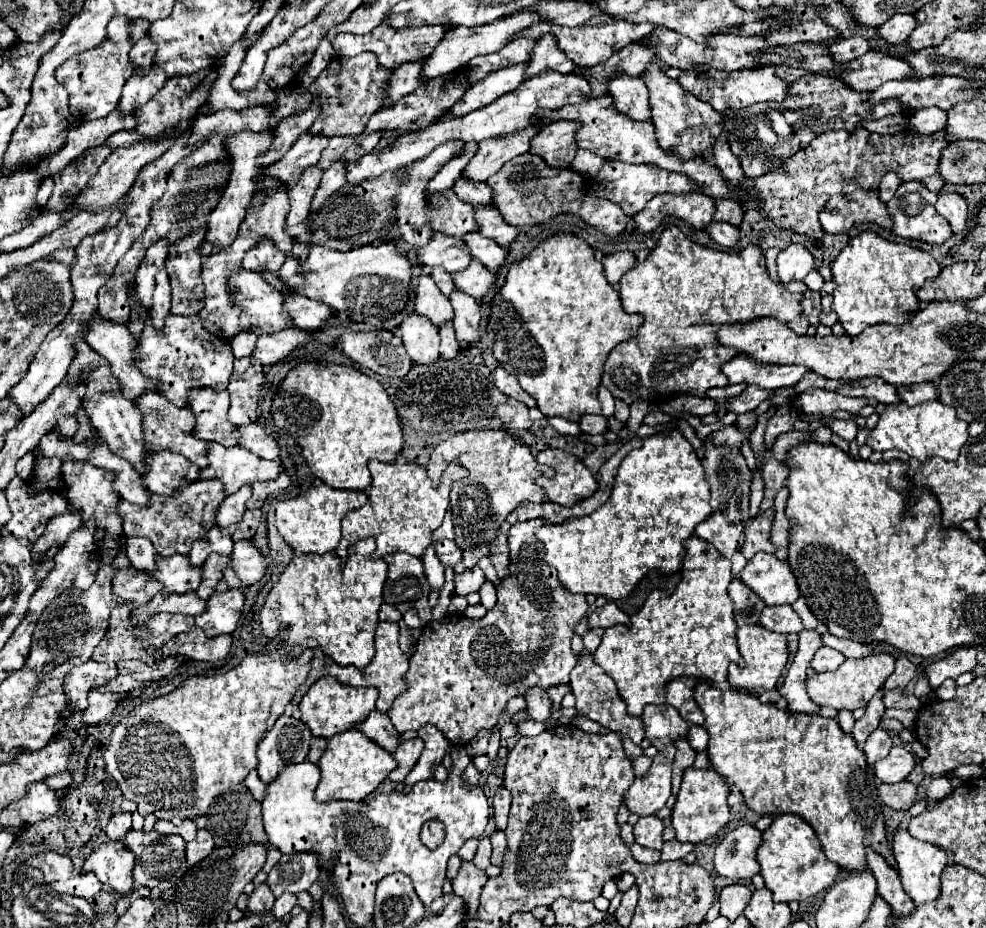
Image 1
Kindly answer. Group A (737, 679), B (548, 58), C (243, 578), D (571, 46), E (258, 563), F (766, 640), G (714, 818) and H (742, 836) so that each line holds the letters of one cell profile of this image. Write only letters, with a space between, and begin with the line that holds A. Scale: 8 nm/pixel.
A F
B
C E
D
G
H

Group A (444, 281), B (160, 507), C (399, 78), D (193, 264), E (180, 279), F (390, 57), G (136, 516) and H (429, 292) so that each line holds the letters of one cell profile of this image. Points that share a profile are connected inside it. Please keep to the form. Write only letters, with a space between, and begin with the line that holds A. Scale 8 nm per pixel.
A
B G
C
D E
F
H

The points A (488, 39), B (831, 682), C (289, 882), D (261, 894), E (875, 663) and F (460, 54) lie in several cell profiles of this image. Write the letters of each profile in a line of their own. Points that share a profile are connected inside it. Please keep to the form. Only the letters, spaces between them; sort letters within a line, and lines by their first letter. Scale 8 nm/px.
A F
B E
C
D

